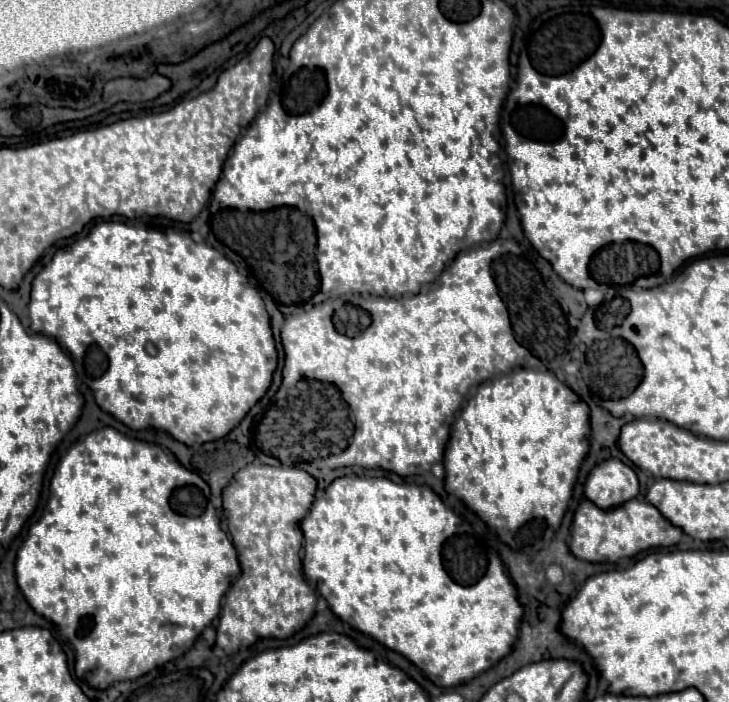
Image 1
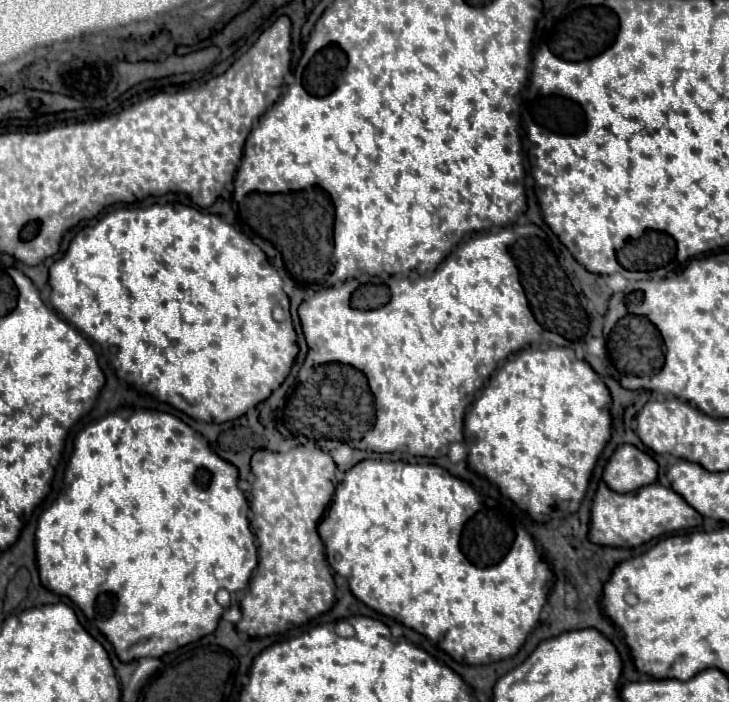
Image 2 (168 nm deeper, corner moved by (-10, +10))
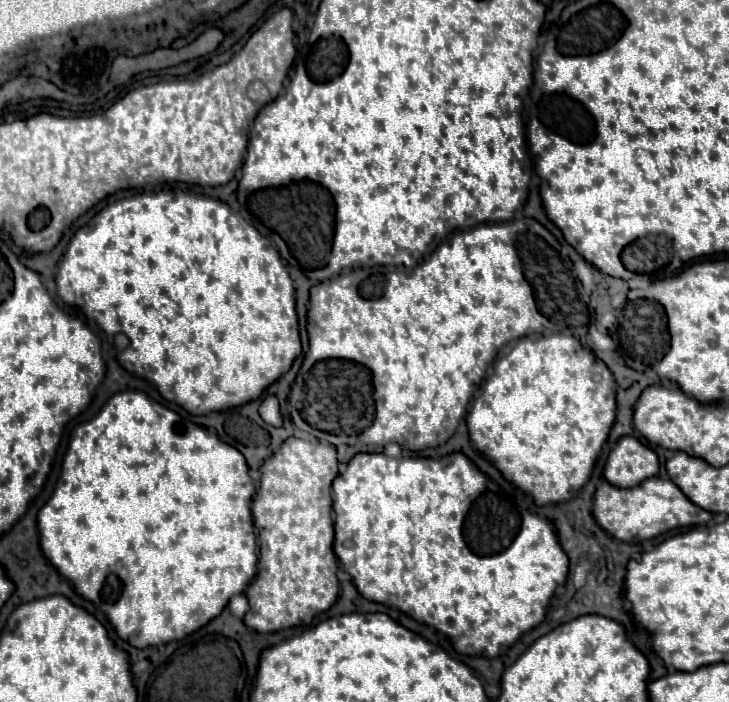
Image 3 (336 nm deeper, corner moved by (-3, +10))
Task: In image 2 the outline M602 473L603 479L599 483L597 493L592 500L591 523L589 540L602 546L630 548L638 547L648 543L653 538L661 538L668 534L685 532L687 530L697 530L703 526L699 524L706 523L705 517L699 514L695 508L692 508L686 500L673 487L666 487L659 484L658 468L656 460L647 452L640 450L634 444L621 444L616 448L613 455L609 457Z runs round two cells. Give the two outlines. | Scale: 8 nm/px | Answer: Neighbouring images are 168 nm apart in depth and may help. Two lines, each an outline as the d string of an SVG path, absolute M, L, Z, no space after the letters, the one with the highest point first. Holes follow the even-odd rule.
M634 444L619 445L607 460L602 481L617 493L634 492L658 480L656 460Z
M601 481L592 504L589 540L602 546L633 549L653 538L697 530L703 527L699 524L706 523L705 517L692 508L673 487L662 486L657 481L626 494L611 490L607 483Z

